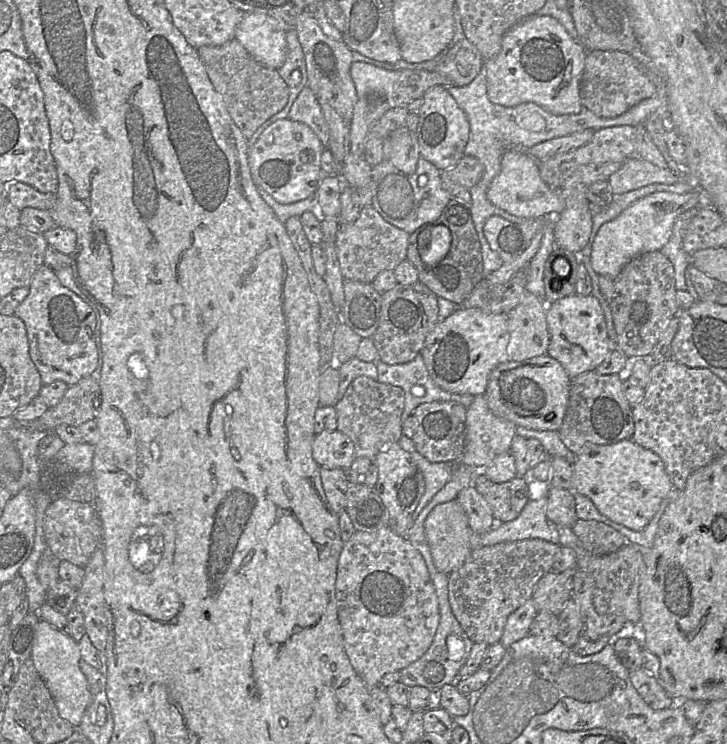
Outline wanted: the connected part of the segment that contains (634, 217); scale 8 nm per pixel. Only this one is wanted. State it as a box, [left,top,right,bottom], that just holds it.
[590,187,708,277]

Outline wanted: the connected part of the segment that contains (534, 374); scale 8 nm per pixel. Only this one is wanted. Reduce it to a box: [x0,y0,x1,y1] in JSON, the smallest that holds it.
[484,353,570,431]

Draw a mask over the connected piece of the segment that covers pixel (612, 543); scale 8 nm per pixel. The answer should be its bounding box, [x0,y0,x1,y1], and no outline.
[571,520,626,555]

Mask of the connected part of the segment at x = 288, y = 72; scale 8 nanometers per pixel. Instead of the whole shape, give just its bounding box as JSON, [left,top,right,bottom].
[249,30,307,148]

